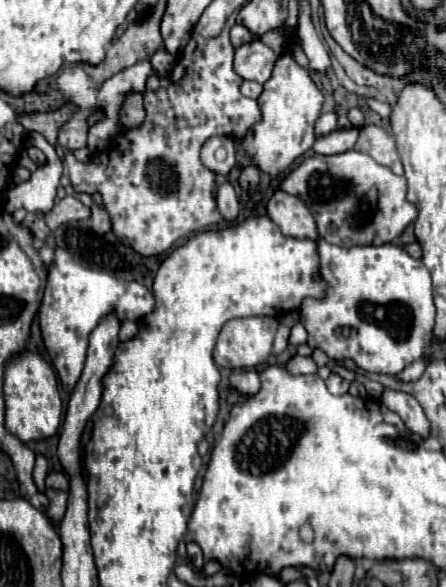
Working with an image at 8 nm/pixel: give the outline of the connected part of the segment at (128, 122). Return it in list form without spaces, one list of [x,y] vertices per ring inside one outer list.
[[[129,94],[123,108],[121,108],[121,126],[125,130],[141,126],[145,120],[145,108],[143,108],[143,96],[141,94]]]

